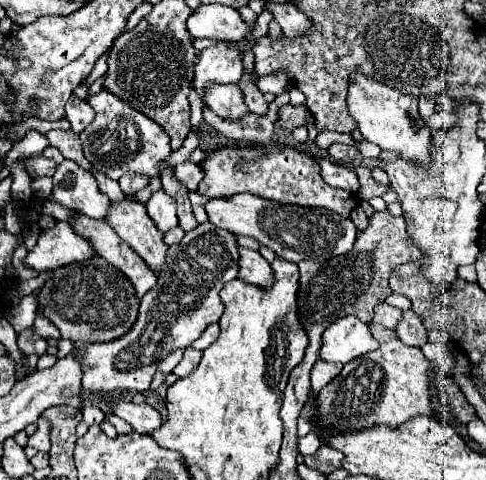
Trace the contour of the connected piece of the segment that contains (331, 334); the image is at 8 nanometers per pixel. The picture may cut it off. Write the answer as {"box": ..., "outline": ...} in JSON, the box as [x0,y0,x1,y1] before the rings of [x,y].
{"box":[320,316,378,364],"outline":[[[344,316],[330,324],[322,334],[320,358],[326,362],[346,364],[378,348],[370,328],[358,316]]]}

